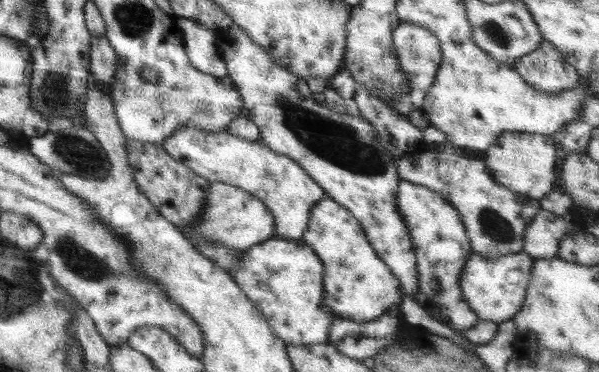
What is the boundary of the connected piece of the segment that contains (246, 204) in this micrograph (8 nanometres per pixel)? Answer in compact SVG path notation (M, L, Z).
M210 182L203 201L202 217L191 230L181 230L193 247L199 242L219 242L236 250L247 250L275 238L275 217L271 210L251 192L223 182Z

